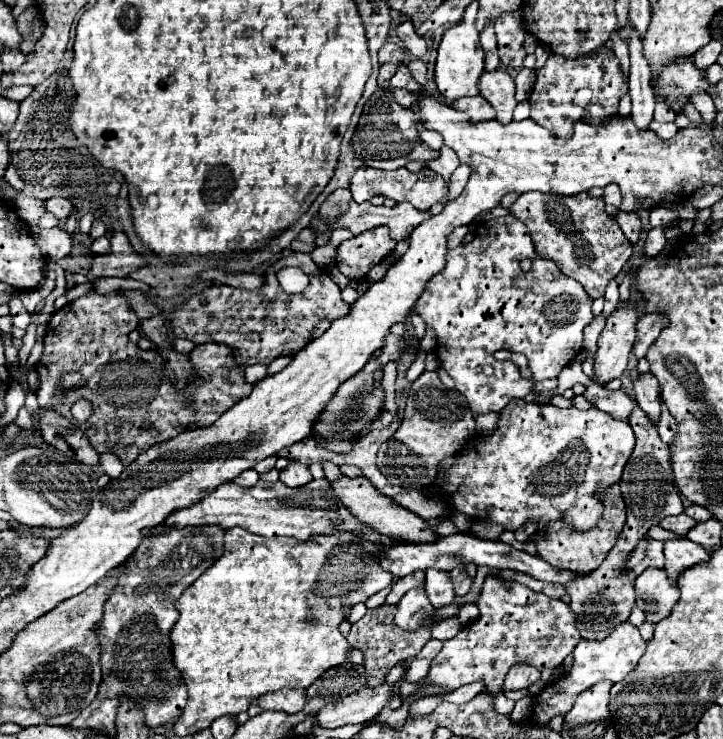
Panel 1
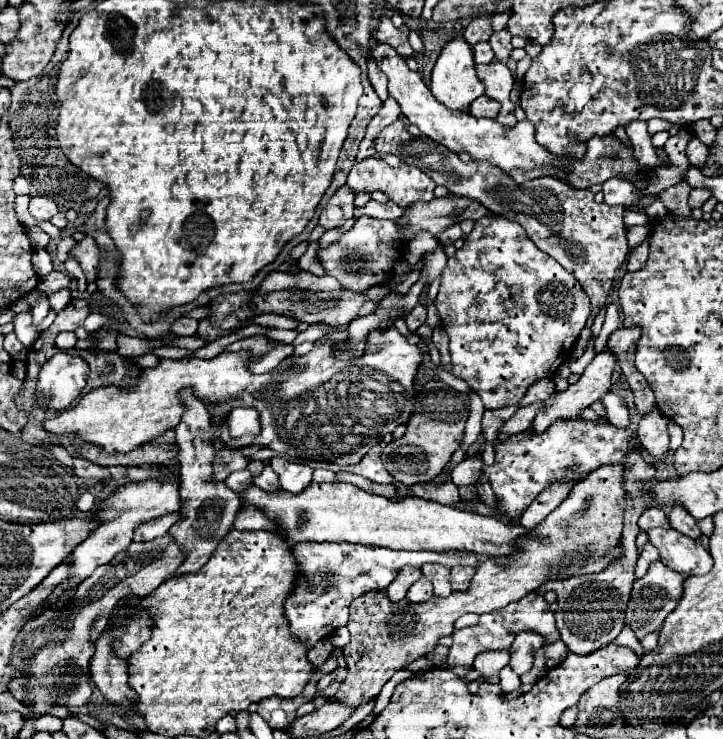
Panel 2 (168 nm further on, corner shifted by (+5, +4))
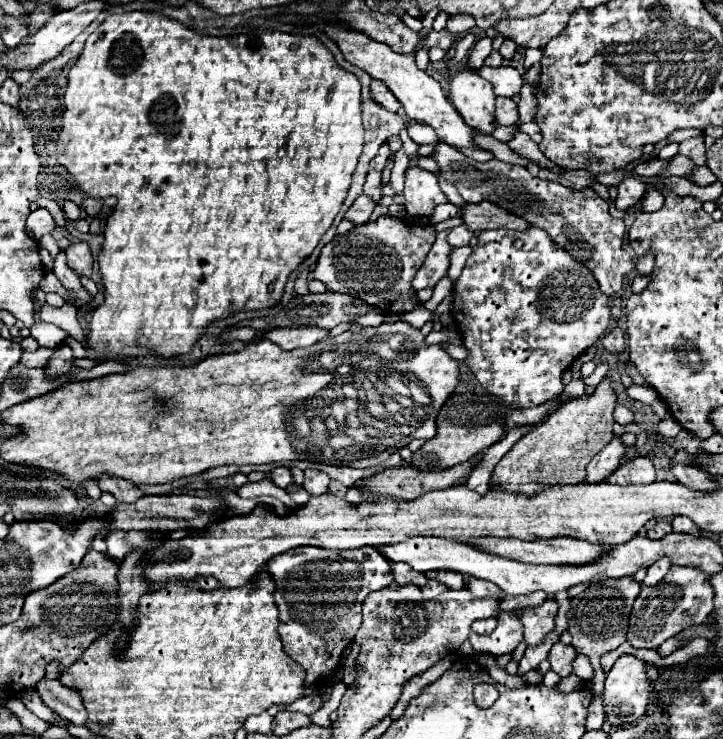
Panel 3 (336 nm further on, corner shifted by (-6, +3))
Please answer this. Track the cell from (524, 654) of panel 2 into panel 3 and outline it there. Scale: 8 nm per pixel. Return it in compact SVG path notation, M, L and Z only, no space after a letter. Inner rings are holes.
M548 598L542 606L524 608L524 640L528 646L538 646L554 630L554 618L558 612L556 600Z

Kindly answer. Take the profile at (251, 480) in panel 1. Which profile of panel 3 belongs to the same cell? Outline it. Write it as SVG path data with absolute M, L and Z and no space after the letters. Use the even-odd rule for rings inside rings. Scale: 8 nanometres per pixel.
M264 478L260 482L248 482L248 484L240 486L238 496L240 498L256 498L256 500L280 500L286 506L290 506L290 500L292 500L292 496L288 496L286 490L272 484L270 478Z

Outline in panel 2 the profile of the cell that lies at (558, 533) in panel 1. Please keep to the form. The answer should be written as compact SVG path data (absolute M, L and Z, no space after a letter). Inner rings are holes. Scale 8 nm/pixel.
M611 463L611 465L603 465L599 469L595 469L593 473L589 473L583 481L579 481L571 495L543 521L539 523L533 531L531 537L521 539L521 549L517 555L509 557L511 565L497 565L493 559L485 559L469 589L463 593L453 591L449 597L431 597L425 603L409 603L407 599L401 599L397 603L397 613L393 611L393 603L389 601L389 597L385 595L385 591L367 591L365 595L357 597L351 603L351 619L347 623L347 629L351 633L351 641L343 647L343 657L347 661L347 677L341 683L339 691L331 697L331 701L341 701L349 707L359 707L371 699L375 699L381 691L381 687L393 677L395 671L405 669L411 661L425 657L427 653L431 653L437 645L439 639L445 635L453 633L453 623L457 621L457 617L465 615L465 613L491 613L497 611L509 603L513 603L515 599L521 599L523 595L535 591L541 583L547 581L547 575L553 573L553 569L557 569L557 559L561 559L561 555L567 553L575 553L575 551L585 551L585 547L593 553L593 555L605 555L609 549L613 549L619 539L621 539L621 529L623 529L623 513L625 513L625 489L623 489L623 475L625 475L625 463ZM591 497L591 505L583 511L585 507L585 499Z

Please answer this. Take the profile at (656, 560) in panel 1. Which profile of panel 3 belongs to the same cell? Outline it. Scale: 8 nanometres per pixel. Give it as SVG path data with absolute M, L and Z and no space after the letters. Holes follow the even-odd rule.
M668 558L656 560L656 562L648 568L648 574L646 574L646 578L644 578L644 586L656 586L656 584L666 576L666 572L668 572L670 566L672 566L672 564L670 564Z

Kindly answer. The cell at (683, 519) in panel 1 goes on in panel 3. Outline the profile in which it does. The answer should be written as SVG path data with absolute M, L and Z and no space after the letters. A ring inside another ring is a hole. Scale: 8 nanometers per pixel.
M660 520L656 522L654 528L648 530L648 538L662 538L664 534L670 534L672 532L672 524L668 520Z

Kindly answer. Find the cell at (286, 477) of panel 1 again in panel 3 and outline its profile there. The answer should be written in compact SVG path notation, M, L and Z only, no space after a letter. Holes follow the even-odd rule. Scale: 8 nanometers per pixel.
M304 470L304 490L312 496L316 494L324 494L328 490L328 484L330 484L330 478L328 474L320 472L320 470Z

